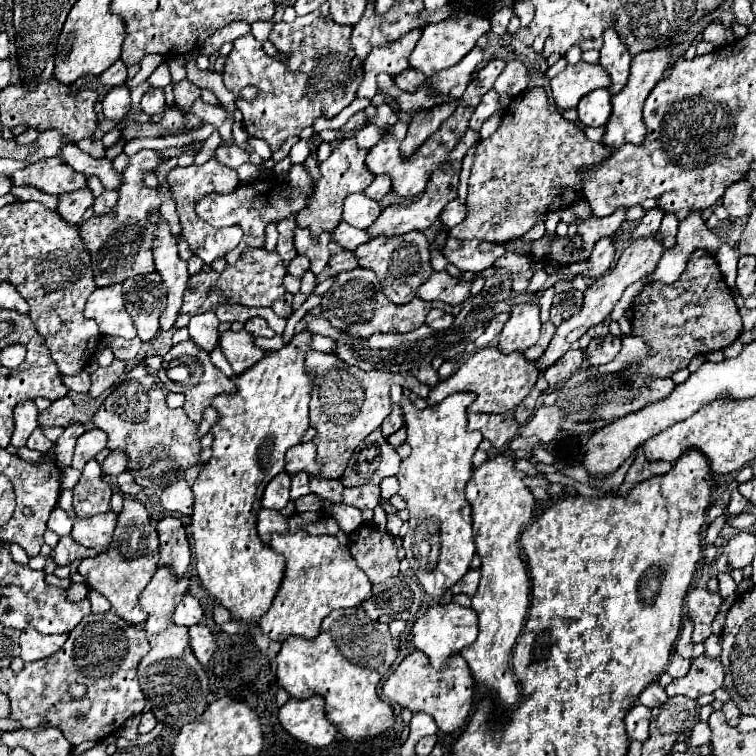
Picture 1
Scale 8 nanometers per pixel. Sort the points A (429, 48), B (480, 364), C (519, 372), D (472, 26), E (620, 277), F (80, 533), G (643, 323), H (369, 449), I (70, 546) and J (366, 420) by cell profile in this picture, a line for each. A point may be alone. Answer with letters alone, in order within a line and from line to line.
A D
B C
E
F
G
H
I
J

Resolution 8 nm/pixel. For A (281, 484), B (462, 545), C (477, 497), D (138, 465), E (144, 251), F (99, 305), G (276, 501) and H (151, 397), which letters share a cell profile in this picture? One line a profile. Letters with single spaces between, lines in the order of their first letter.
A G
B
C
D H
E
F

